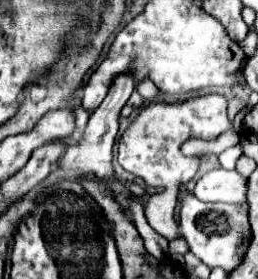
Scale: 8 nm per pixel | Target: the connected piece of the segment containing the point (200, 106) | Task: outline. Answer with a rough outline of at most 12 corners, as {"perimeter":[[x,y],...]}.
{"perimeter":[[225,97],[151,103],[121,135],[119,165],[147,185],[149,225],[177,237],[179,185],[187,139],[229,127]]}

